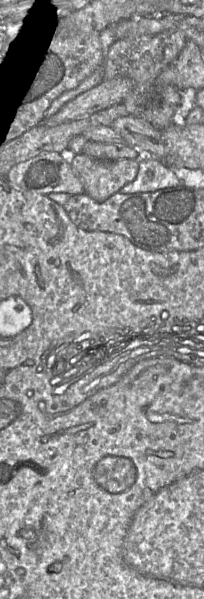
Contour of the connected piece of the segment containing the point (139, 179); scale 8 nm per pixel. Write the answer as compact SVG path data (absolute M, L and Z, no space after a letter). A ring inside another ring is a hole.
M143 156L139 159L139 170L135 180L125 185L119 192L129 195L176 188L179 185L181 180L176 172L163 161L153 156Z

